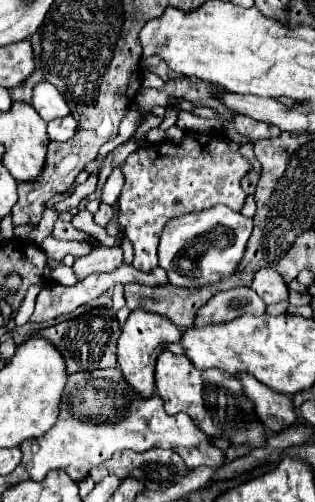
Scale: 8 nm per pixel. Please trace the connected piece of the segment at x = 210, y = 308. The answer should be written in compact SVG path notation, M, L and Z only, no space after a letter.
M232 288L228 292L218 292L196 316L196 326L230 322L242 314L264 316L266 304L252 288Z

